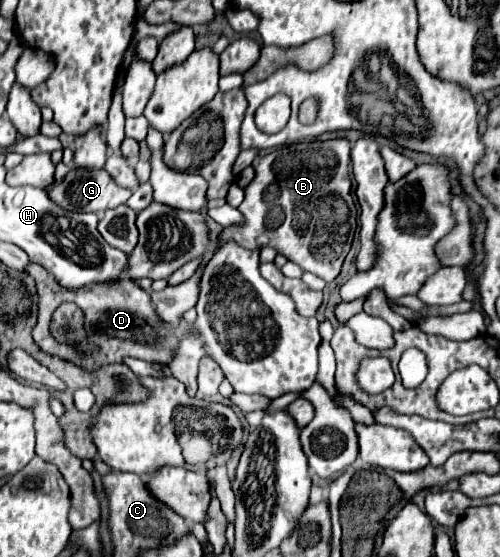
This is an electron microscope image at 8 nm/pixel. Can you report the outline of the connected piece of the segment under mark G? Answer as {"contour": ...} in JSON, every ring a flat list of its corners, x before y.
{"contour":[[69,164,67,176,61,182,53,182,47,188,47,194,53,202,57,202,57,206,71,212,103,212,109,208,117,208,119,204,125,204,131,196,131,190,117,186,105,168,89,170,89,168,77,168,75,164]]}

